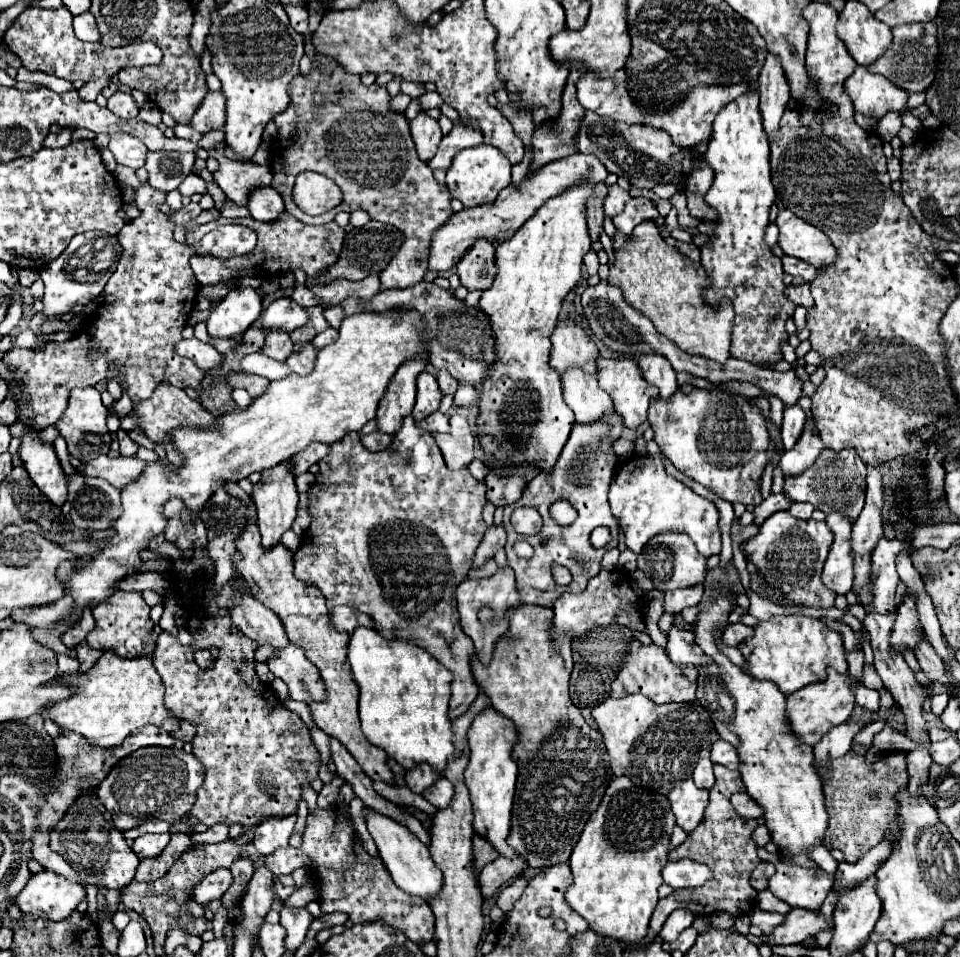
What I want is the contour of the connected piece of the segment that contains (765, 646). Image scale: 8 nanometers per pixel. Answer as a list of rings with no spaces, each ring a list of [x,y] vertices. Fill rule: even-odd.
[[[802,615],[772,617],[770,621],[758,623],[758,627],[754,627],[754,637],[742,641],[738,649],[746,657],[752,677],[776,683],[784,695],[790,695],[810,683],[824,681],[828,667],[834,667],[838,673],[848,671],[842,635],[828,629],[820,619]]]

